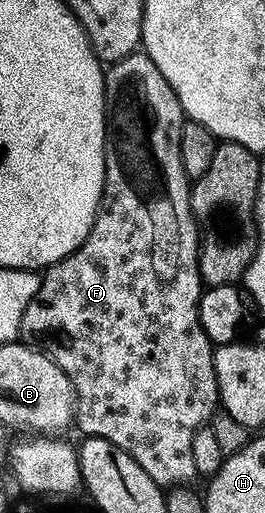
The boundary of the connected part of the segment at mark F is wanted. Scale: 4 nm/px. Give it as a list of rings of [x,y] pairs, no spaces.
[[[135,50],[123,60],[113,61],[105,69],[106,77],[106,173],[102,187],[102,201],[98,203],[98,213],[92,222],[88,238],[72,254],[49,265],[41,273],[41,284],[36,294],[28,302],[19,324],[20,336],[25,343],[47,354],[52,362],[64,372],[74,388],[73,423],[82,431],[83,437],[99,436],[127,452],[142,467],[144,474],[152,478],[163,489],[186,486],[190,479],[198,476],[196,462],[192,462],[192,438],[197,428],[203,427],[219,407],[218,383],[214,369],[215,345],[210,343],[204,326],[200,326],[198,303],[204,291],[202,275],[198,273],[198,242],[200,233],[198,222],[190,205],[191,177],[184,170],[180,158],[180,130],[184,123],[184,113],[176,90],[160,74],[156,62],[145,51]]]

